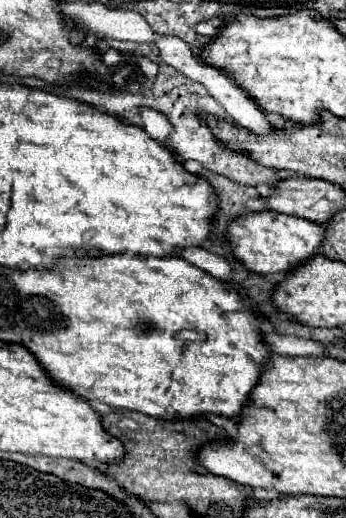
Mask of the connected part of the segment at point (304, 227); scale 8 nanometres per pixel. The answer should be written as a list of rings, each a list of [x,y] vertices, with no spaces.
[[[269,210],[257,214],[243,214],[241,218],[237,218],[229,226],[227,238],[233,244],[235,258],[241,260],[249,270],[255,270],[259,274],[291,274],[297,266],[323,252],[325,226],[305,218]]]

